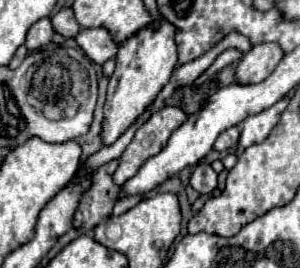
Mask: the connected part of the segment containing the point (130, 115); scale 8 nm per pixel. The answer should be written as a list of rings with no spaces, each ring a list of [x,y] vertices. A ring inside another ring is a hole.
[[[161,18],[159,30],[139,30],[135,38],[129,38],[115,56],[115,72],[109,78],[107,100],[103,106],[103,126],[101,142],[103,146],[113,144],[135,120],[151,106],[161,88],[169,82],[171,72],[177,64],[177,46],[175,46],[175,26]]]

